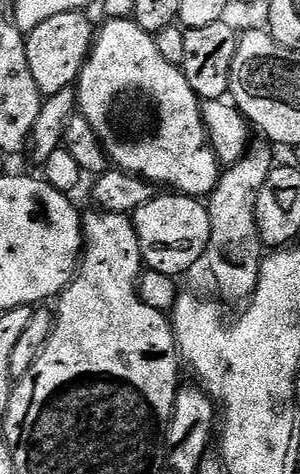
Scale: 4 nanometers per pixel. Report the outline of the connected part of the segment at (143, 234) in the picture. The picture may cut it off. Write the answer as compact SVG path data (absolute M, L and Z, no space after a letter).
M156 194L135 211L133 219L143 262L150 271L179 278L186 268L206 257L211 227L207 206L202 199L182 194Z

